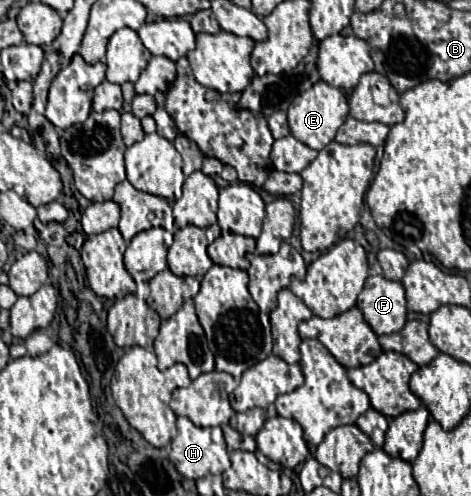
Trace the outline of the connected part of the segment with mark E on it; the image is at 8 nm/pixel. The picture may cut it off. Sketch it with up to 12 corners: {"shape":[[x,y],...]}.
{"shape":[[317,81],[287,109],[291,135],[315,151],[349,115],[345,95]]}

